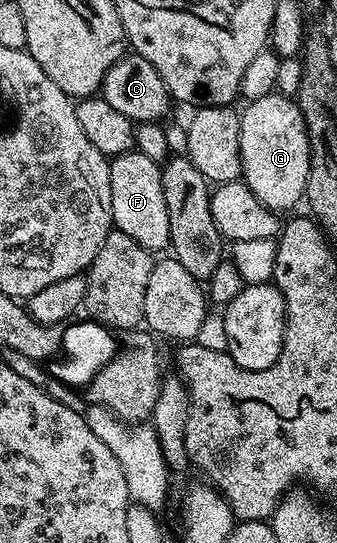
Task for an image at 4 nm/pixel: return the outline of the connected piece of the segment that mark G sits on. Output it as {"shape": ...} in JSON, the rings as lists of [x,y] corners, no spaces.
{"shape":[[[273,92],[245,106],[240,114],[238,132],[242,181],[252,189],[254,196],[258,196],[262,205],[283,212],[305,197],[310,172],[310,144],[299,103]]]}

